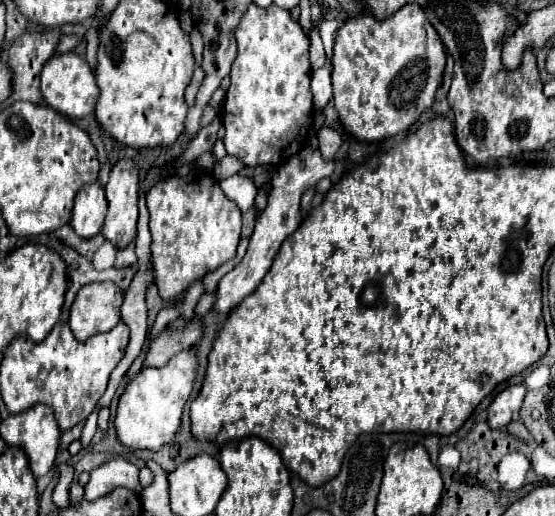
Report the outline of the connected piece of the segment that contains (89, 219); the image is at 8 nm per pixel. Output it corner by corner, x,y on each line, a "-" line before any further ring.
95,181
93,185
87,185
77,193
71,227
79,237
89,239
103,229
105,215
107,215
107,199
99,181

